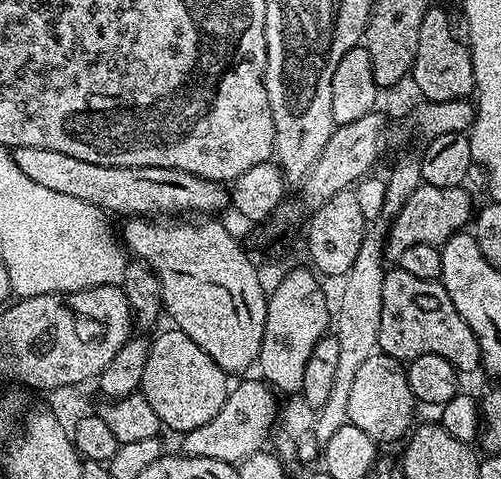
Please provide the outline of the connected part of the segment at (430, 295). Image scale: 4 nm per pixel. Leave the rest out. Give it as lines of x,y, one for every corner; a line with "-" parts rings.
400,269
386,270
383,277
377,346
384,354
402,361
435,353
447,357
447,361
461,373
481,367
479,341
475,341
475,333
471,333
467,321
459,317
459,309
451,305
451,297
447,297
443,284
411,277
411,273

